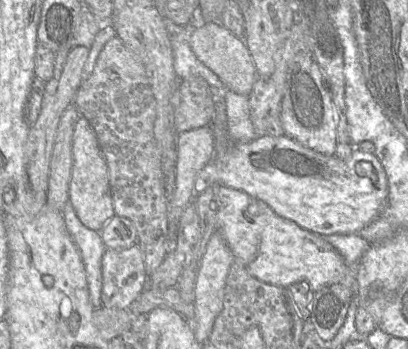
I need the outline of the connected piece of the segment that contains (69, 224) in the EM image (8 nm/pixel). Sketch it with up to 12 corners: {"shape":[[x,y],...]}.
{"shape":[[68,201],[61,211],[86,273],[90,302],[102,307],[99,231],[87,228]]}

